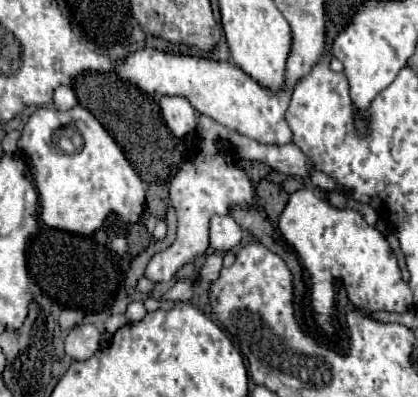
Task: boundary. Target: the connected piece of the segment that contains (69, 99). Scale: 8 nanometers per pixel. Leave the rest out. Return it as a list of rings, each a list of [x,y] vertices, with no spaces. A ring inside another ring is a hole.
[[[59,86],[53,92],[53,106],[57,110],[71,110],[77,104],[77,98],[69,86]]]

